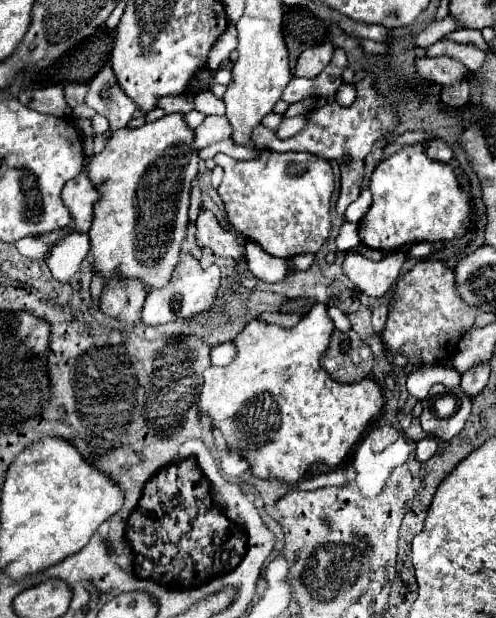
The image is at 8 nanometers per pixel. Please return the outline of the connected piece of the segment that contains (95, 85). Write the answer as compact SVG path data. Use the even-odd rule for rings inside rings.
M106 64L106 68L102 68L102 72L98 72L98 76L90 82L90 90L86 94L86 106L94 108L110 122L108 132L98 134L94 138L94 150L102 150L108 138L116 130L124 128L136 112L134 102L118 88L114 74L110 72L110 64Z

